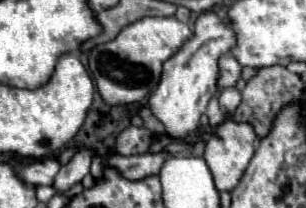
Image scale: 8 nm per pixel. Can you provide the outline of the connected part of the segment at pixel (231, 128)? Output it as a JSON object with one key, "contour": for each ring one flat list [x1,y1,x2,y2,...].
{"contour":[[231,119,211,133,203,157,219,191,233,191,237,187,255,153,255,139,257,135,249,123,233,123]]}

